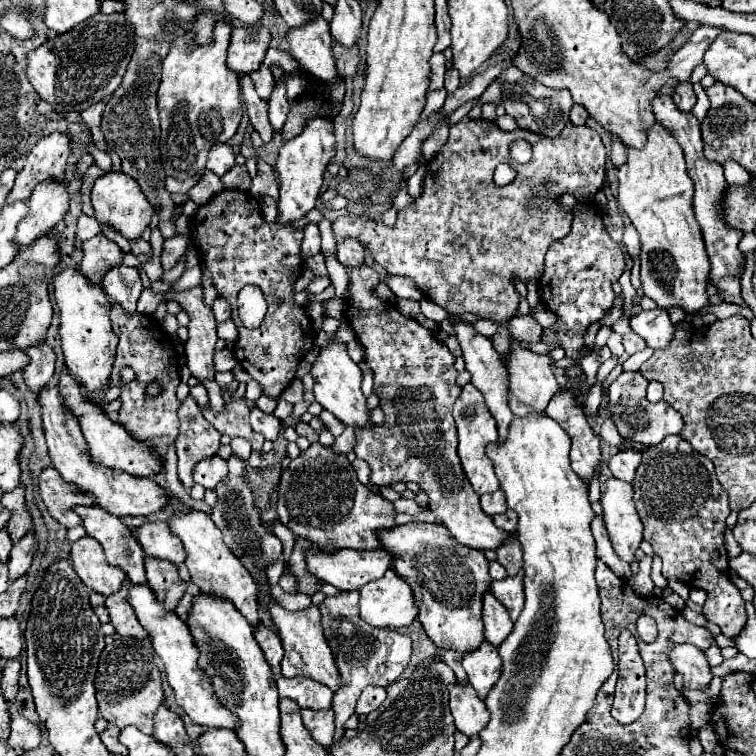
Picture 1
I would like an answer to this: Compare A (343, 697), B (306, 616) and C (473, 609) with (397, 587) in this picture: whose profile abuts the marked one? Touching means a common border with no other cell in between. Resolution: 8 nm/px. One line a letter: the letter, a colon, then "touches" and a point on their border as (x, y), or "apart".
A: touches (367, 621)
B: apart
C: touches (410, 589)

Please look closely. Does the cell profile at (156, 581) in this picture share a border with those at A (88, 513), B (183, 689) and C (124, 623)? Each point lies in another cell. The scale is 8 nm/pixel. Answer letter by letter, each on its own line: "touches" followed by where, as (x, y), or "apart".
A: touches (144, 568)
B: touches (158, 596)
C: apart

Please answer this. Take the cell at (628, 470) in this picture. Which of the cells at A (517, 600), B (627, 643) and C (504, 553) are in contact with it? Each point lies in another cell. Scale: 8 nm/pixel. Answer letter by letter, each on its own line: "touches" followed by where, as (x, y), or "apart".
A: apart
B: apart
C: apart

